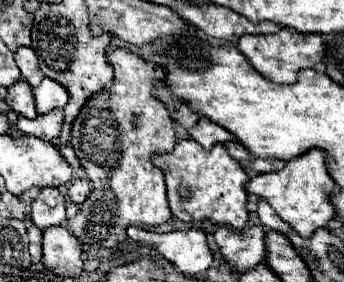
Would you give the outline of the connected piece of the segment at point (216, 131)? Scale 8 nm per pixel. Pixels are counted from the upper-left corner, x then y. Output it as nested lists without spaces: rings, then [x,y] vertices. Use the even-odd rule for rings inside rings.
[[[200,118],[200,122],[196,122],[196,126],[192,126],[190,130],[188,130],[188,134],[190,134],[190,138],[192,140],[196,140],[204,150],[210,150],[214,144],[224,144],[224,142],[230,142],[230,140],[234,140],[234,136],[228,132],[228,130],[224,130],[222,126],[218,126],[218,124],[214,124],[212,120],[208,120],[208,118]]]

